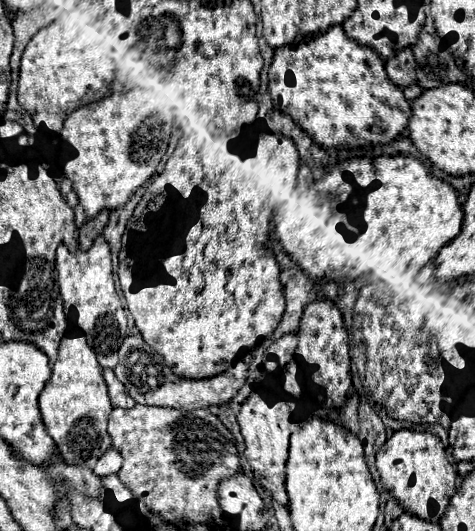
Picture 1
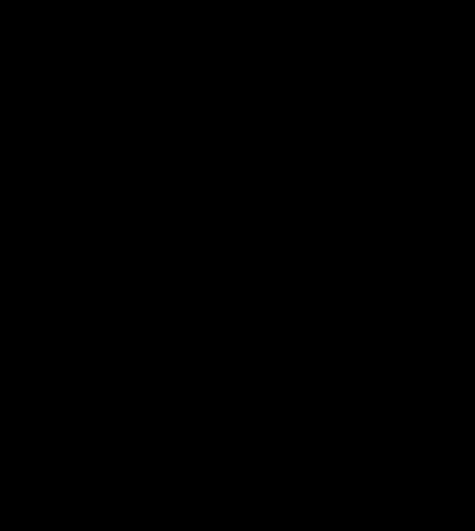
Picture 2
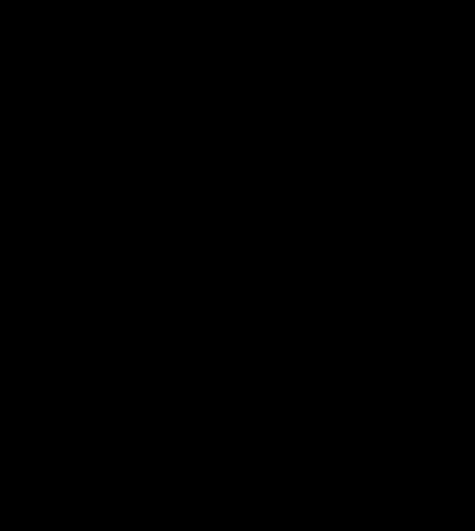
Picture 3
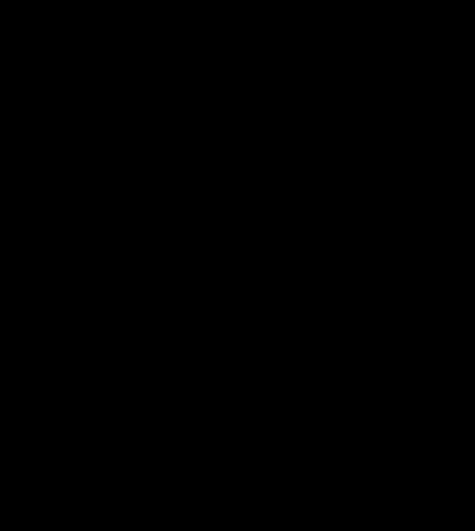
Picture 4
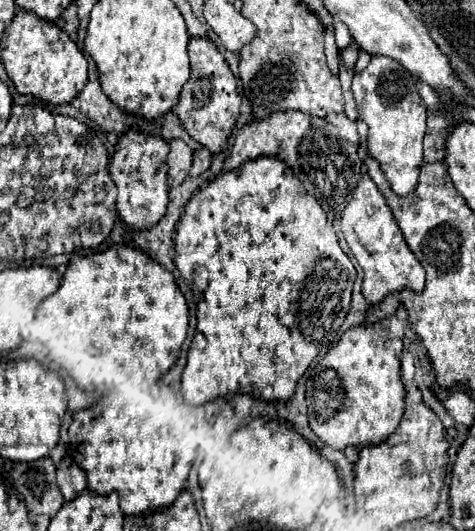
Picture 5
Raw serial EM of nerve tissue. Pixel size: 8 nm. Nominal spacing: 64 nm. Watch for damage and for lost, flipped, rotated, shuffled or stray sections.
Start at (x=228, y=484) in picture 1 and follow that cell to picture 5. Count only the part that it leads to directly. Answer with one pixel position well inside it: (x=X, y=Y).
(x=233, y=29)

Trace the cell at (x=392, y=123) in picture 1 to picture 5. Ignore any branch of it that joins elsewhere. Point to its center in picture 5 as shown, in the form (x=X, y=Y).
(x=130, y=443)

